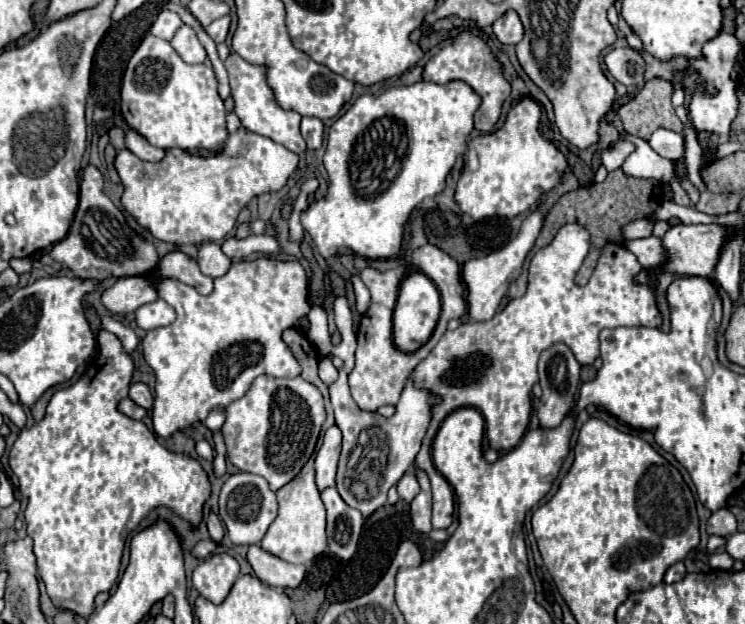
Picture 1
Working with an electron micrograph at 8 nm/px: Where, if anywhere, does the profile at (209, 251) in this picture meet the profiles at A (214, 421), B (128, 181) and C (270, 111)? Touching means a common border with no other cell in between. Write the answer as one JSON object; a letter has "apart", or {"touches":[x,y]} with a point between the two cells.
{"A":"apart","B":{"touches":[209,240]},"C":"apart"}

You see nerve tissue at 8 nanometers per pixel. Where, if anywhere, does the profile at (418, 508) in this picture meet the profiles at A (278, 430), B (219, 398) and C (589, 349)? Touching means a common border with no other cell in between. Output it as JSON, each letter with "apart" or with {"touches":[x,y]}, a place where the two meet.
{"A":"apart","B":"apart","C":{"touches":[431,493]}}

